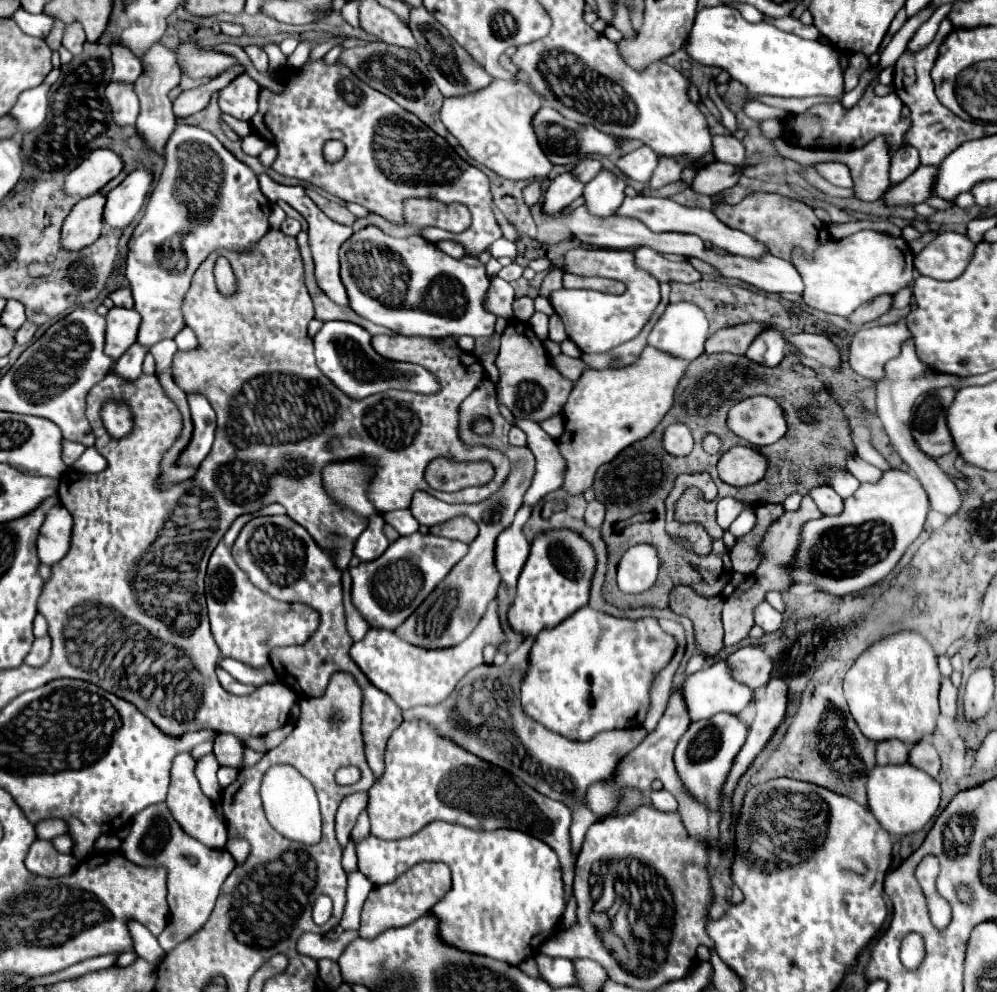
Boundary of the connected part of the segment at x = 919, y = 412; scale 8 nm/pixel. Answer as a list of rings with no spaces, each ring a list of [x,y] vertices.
[[[942,387],[922,393],[912,407],[912,435],[920,449],[938,459],[954,451],[954,441],[946,425],[946,411],[956,397],[956,387]]]

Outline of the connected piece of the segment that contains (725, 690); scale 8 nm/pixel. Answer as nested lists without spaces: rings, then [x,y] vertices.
[[[726,659],[716,661],[708,667],[704,667],[702,671],[690,675],[684,685],[684,699],[688,701],[688,713],[692,717],[692,721],[700,721],[700,719],[710,719],[716,713],[740,713],[750,701],[752,701],[752,689],[738,683],[732,673],[730,673],[730,665]]]

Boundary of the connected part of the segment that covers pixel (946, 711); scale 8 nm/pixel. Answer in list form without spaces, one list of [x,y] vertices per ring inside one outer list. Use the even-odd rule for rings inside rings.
[[[950,679],[942,681],[940,711],[942,711],[942,715],[948,715],[948,717],[956,717],[958,715],[958,689],[952,685]]]

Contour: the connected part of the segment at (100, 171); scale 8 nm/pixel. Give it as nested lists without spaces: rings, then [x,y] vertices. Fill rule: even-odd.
[[[94,149],[64,181],[64,191],[72,197],[84,199],[100,191],[110,179],[122,171],[124,163],[112,149]]]

